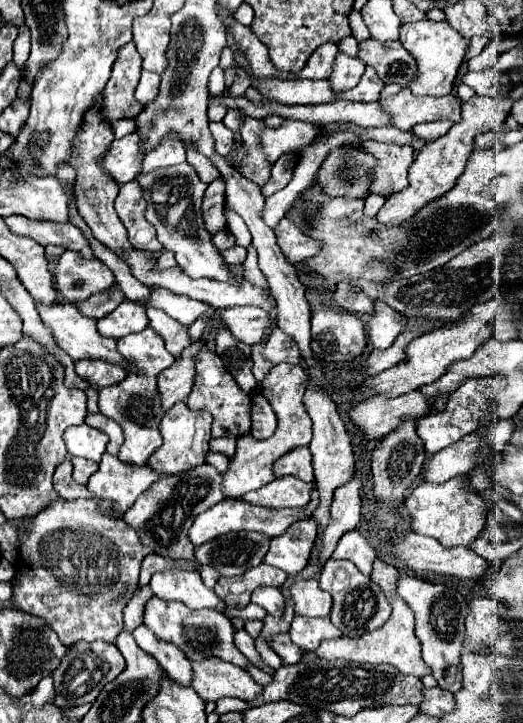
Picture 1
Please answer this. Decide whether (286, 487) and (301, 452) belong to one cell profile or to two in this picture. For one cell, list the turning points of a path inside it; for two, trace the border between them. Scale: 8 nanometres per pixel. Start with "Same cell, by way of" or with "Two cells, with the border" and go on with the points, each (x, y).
Two cells, with the border (275, 478), (292, 476), (297, 477), (298, 479), (301, 479), (305, 482), (315, 482)

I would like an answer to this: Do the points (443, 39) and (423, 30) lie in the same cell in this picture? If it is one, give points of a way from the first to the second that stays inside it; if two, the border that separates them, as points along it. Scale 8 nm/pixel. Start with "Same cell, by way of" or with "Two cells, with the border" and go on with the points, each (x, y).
Same cell, by way of (433, 36)

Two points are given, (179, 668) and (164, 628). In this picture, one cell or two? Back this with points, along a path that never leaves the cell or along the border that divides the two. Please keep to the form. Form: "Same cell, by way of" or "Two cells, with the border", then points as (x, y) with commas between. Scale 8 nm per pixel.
Two cells, with the border (143, 624), (149, 630), (152, 630), (153, 634), (157, 635), (157, 638), (177, 645), (191, 662)

